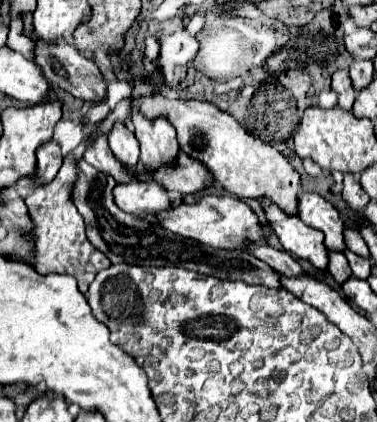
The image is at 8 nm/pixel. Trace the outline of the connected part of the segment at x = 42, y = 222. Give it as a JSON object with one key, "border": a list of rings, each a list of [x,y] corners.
{"border":[[[83,137],[83,141],[79,143],[77,149],[73,149],[65,159],[63,165],[57,173],[57,177],[43,187],[37,187],[33,191],[31,197],[27,197],[27,209],[29,215],[35,223],[35,239],[37,239],[37,255],[33,259],[33,267],[47,275],[47,273],[63,273],[63,275],[73,275],[79,283],[79,291],[85,293],[89,283],[95,279],[95,275],[109,267],[111,261],[99,251],[95,249],[87,237],[85,237],[85,221],[83,217],[79,217],[79,211],[75,209],[73,201],[71,201],[71,185],[75,185],[75,177],[77,177],[77,163],[83,159],[83,153],[87,151],[87,145],[91,145],[91,137]]]}

